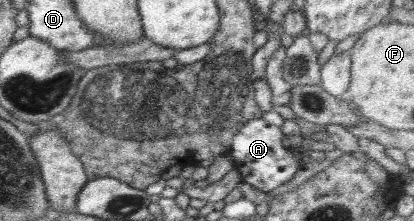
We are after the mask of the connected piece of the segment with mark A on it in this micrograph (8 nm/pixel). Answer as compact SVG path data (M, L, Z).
M262 118L250 120L242 126L242 129L232 140L229 154L232 157L234 169L238 170L243 182L248 182L248 184L267 194L281 184L292 181L302 165L282 145L282 140L281 128L272 126Z

